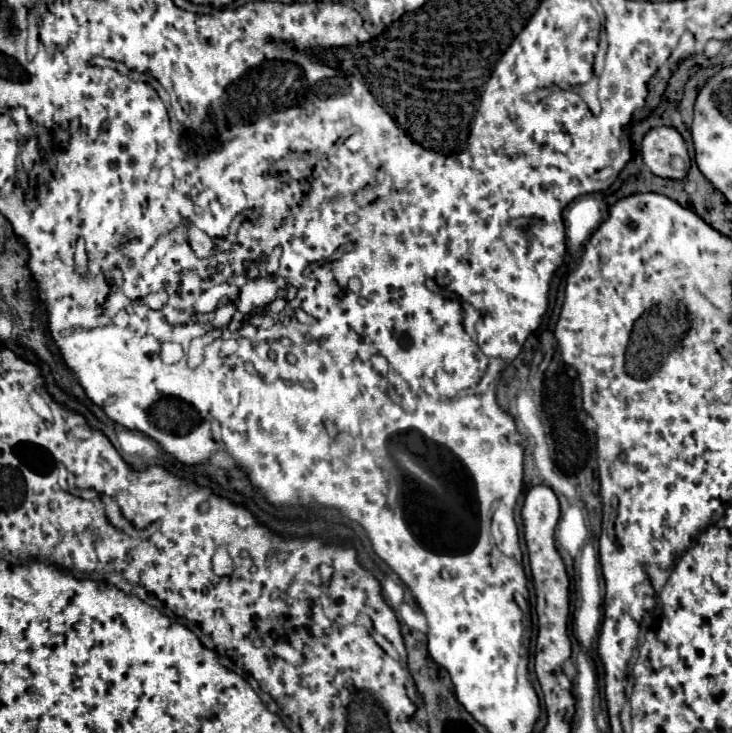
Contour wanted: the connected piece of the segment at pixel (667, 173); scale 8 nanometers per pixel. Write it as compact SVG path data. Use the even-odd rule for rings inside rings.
M673 127L649 129L641 143L641 155L655 175L667 179L683 179L691 165L683 137Z

